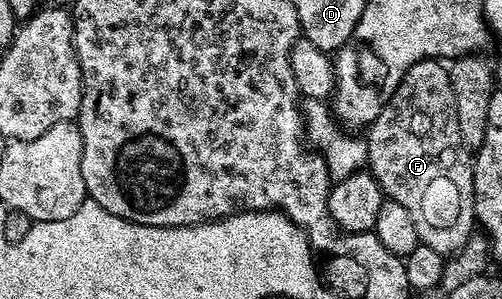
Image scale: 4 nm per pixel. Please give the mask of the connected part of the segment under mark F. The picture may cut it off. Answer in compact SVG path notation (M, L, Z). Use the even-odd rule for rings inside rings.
M420 60L407 70L391 98L382 106L375 122L367 129L369 152L367 168L386 197L411 214L415 222L418 241L448 258L458 252L475 231L473 215L473 166L470 149L460 140L459 123L456 118L455 95L449 81L449 69L437 60Z

